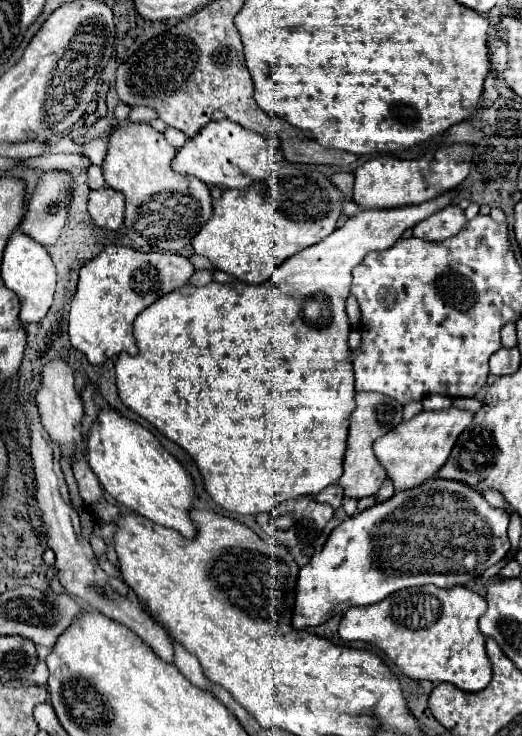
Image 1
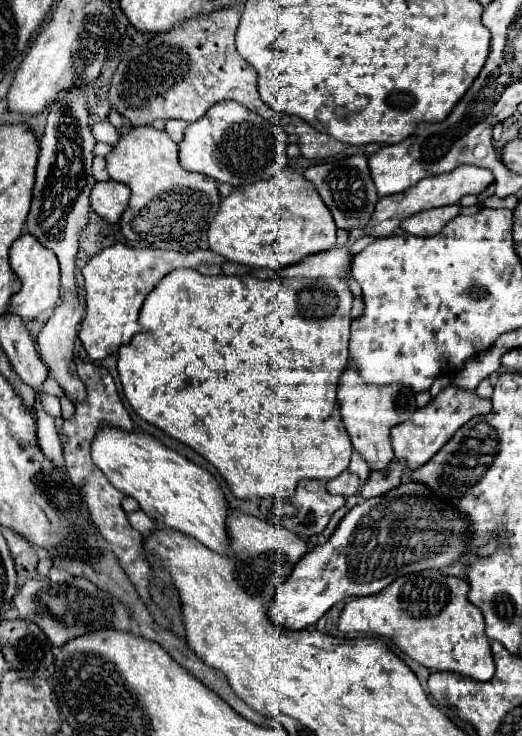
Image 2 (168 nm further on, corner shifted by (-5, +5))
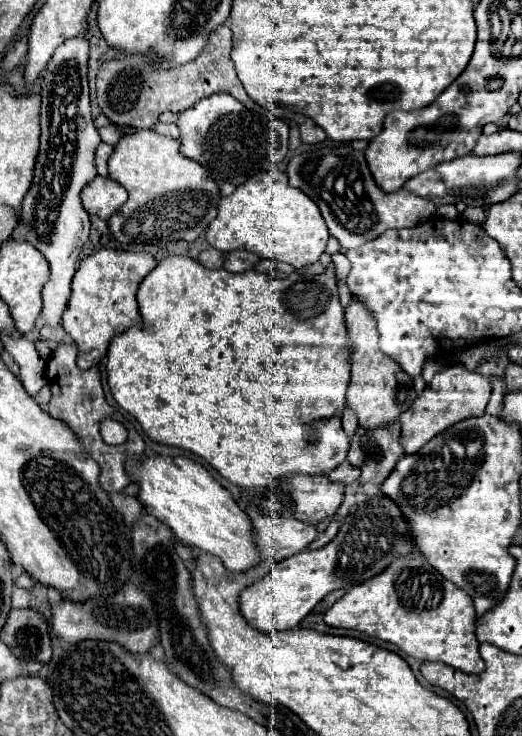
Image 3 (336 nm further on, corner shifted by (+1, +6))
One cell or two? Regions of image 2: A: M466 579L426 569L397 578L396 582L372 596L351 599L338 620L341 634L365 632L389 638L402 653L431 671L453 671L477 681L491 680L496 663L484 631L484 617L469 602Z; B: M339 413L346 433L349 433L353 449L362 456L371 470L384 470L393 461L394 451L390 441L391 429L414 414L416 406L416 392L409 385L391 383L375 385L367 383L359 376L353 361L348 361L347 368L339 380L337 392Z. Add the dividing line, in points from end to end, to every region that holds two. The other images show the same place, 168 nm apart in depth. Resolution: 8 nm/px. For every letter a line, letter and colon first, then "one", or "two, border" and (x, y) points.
A: one
B: one

